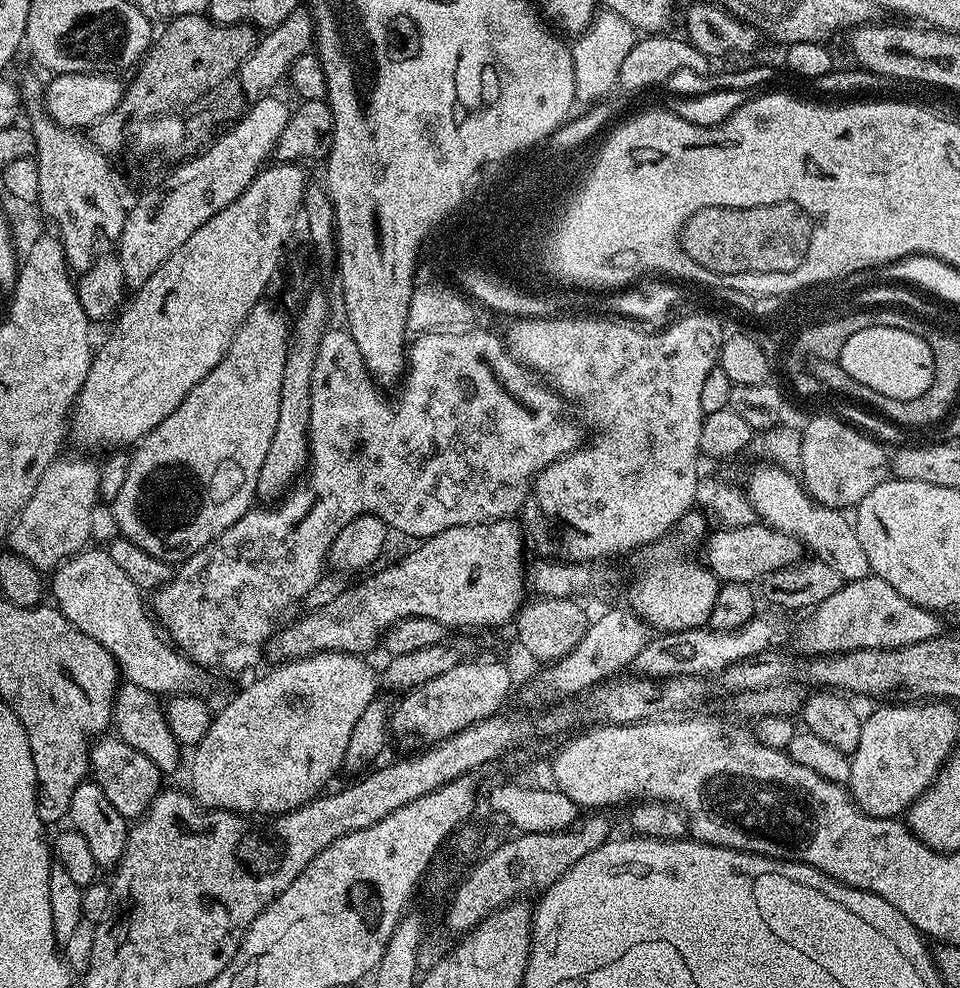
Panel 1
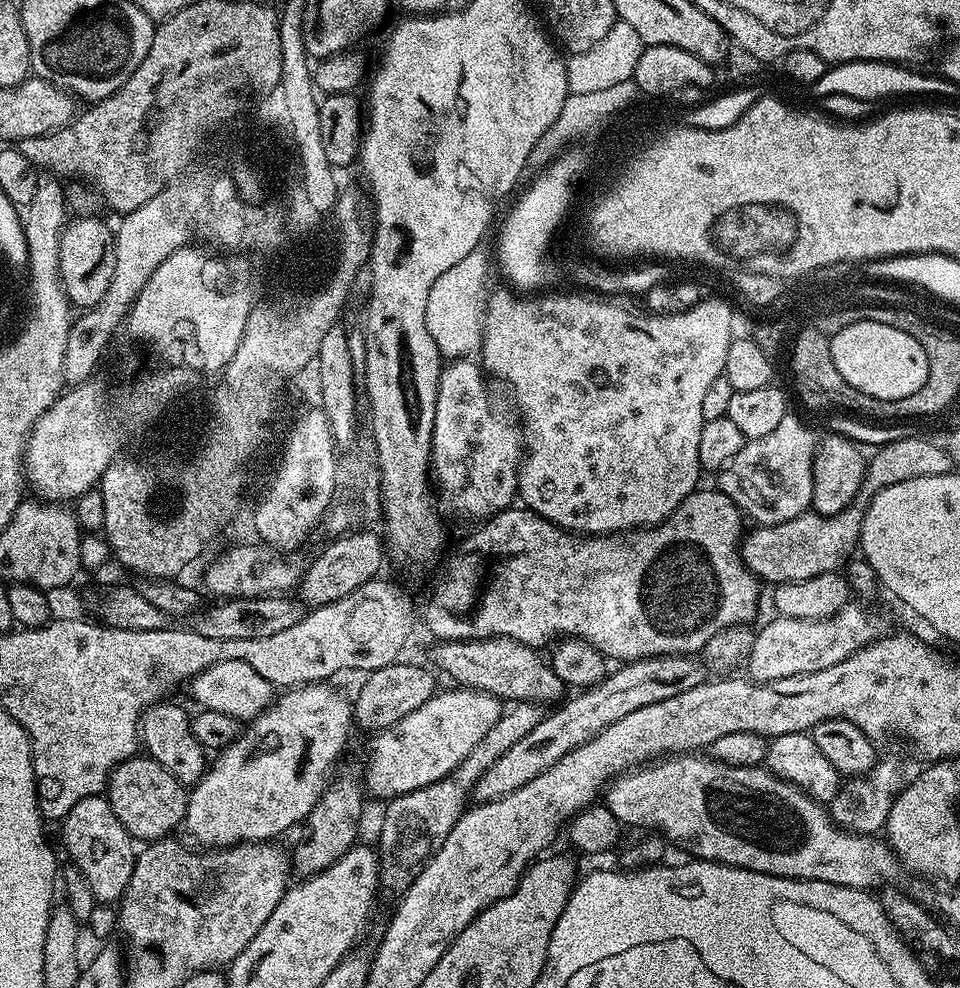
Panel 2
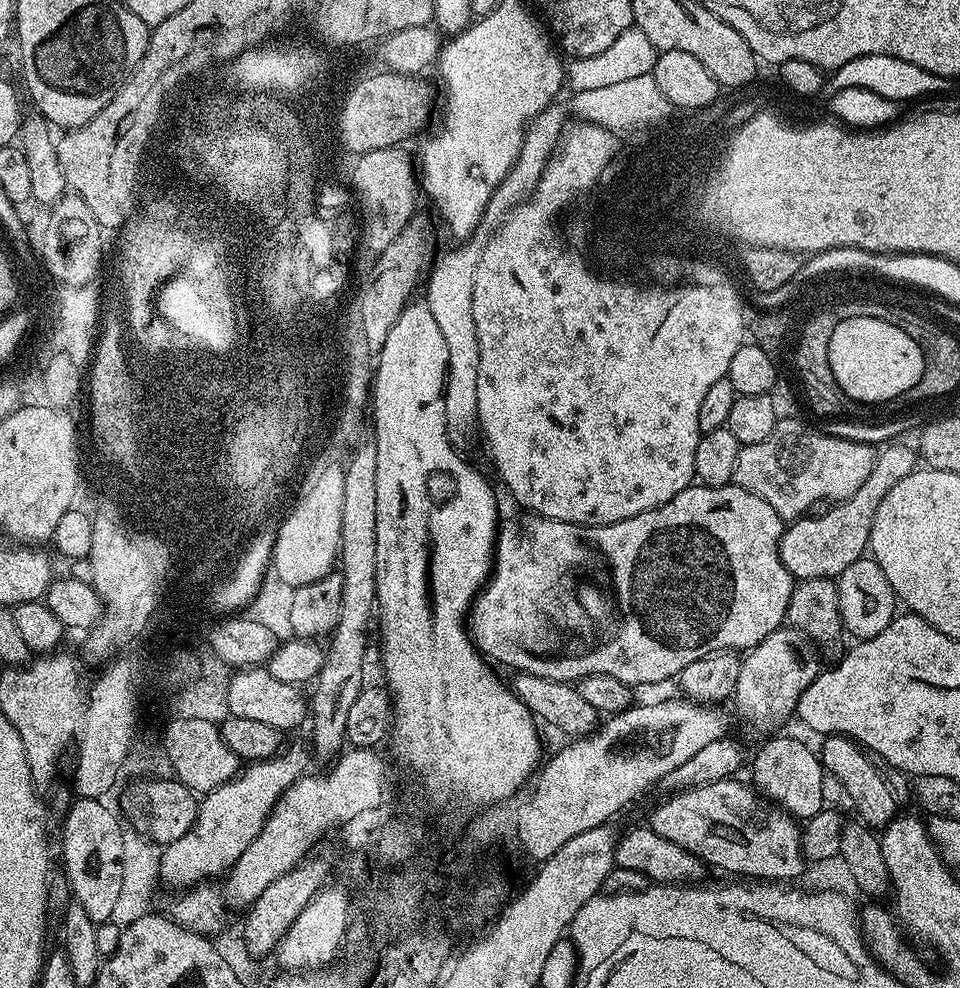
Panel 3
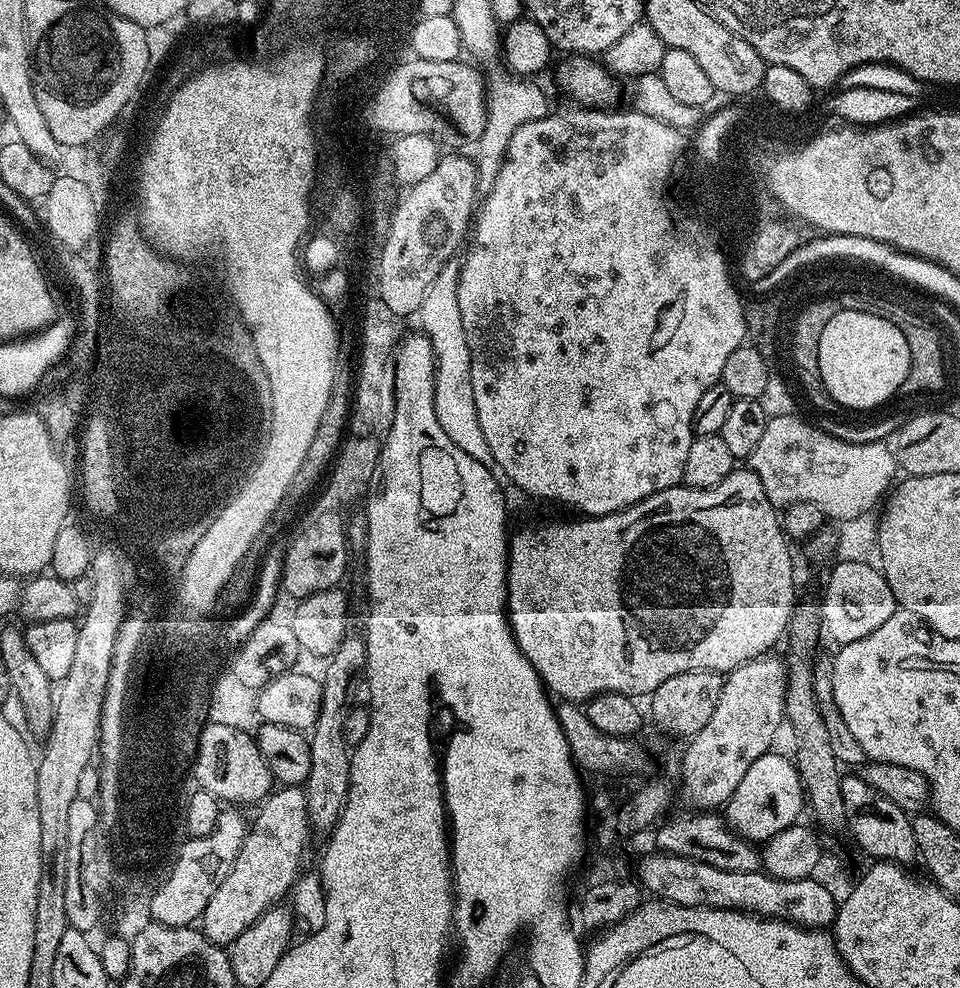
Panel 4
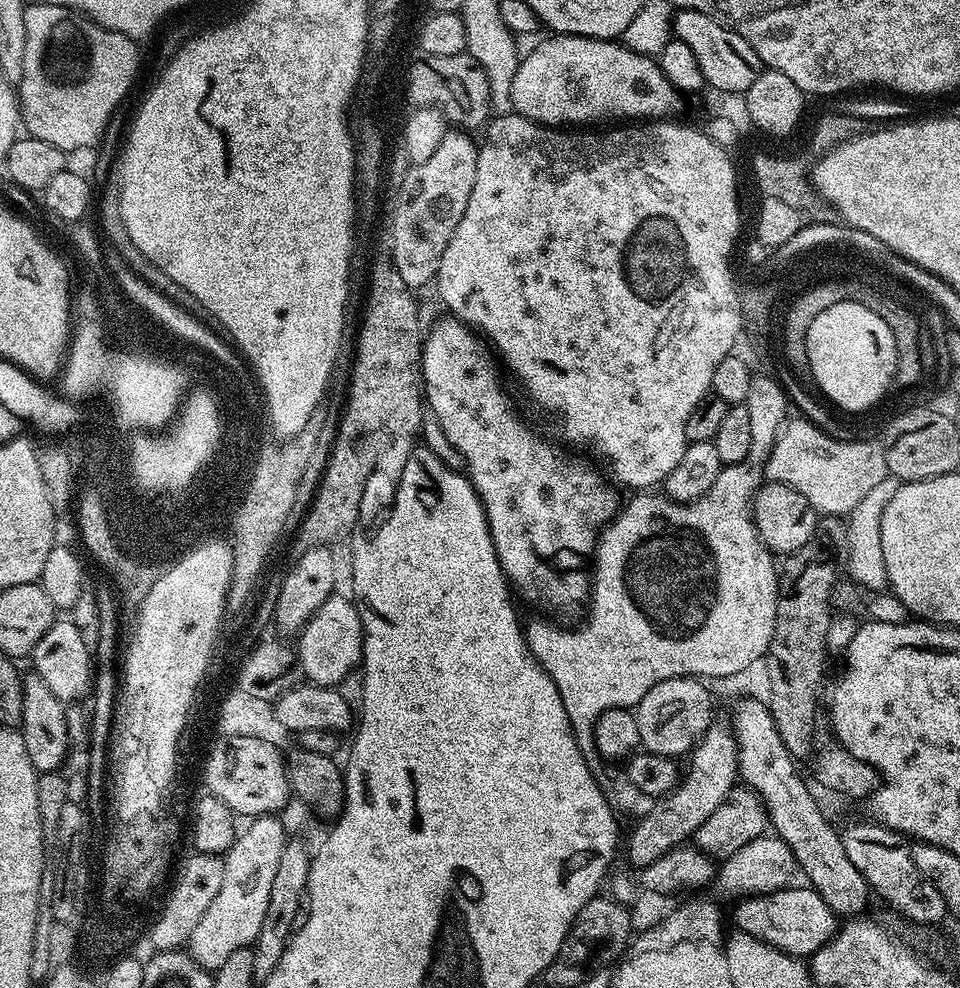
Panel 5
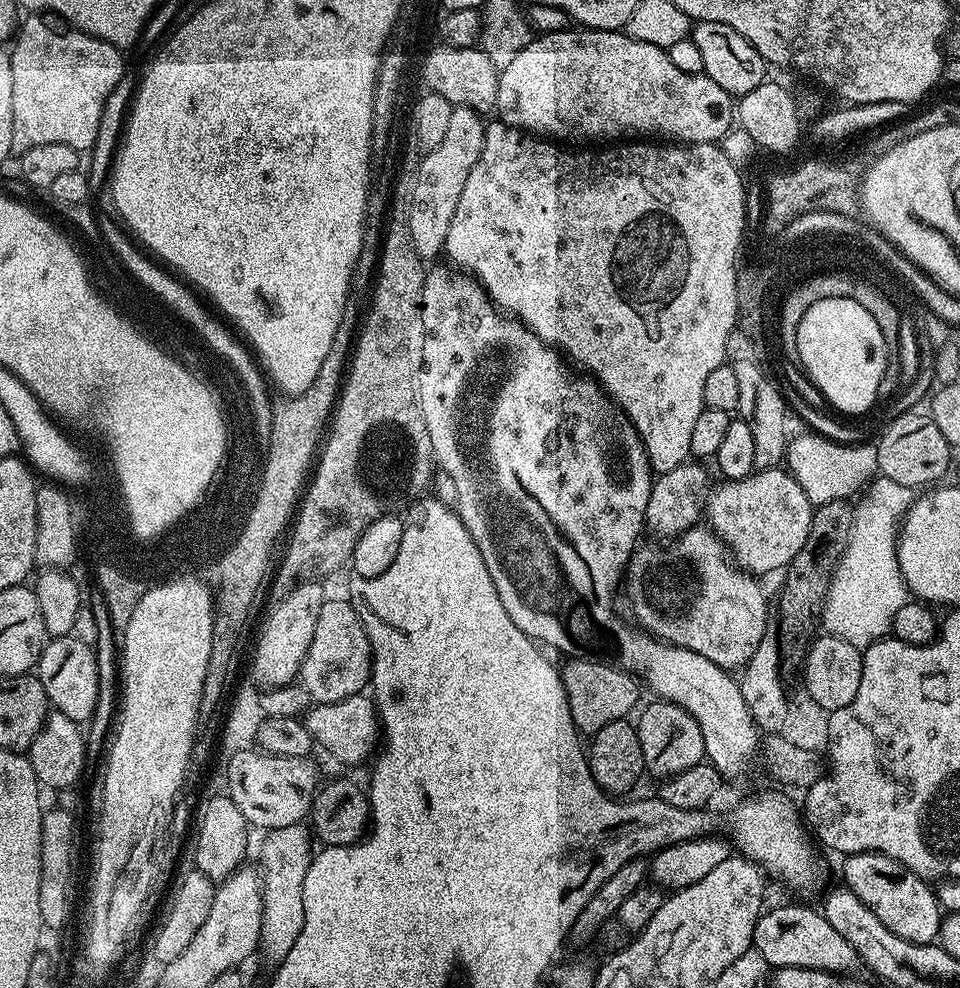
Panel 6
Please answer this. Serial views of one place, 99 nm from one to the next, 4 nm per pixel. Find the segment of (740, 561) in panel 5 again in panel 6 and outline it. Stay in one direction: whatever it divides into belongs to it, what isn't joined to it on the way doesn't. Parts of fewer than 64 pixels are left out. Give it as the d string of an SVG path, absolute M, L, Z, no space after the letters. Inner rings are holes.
M741 330L732 331L726 342L726 362L734 370L734 378L738 381L739 419L745 420L750 426L750 434L754 434L756 468L774 468L783 465L788 455L790 409L773 377L764 372L758 362L757 351L754 350L750 338ZM711 527L691 528L669 544L672 545L661 552L656 548L640 546L632 553L622 580L622 592L628 595L628 608L632 611L631 619L649 636L678 648L694 650L694 654L710 658L710 662L719 668L743 669L758 649L770 621L768 600L760 589L761 581L734 563L728 549ZM572 658L567 663L568 665L563 665L562 668L564 689L568 695L574 726L581 737L592 738L608 723L623 720L628 716L627 712L636 704L637 684L629 673L596 658Z

